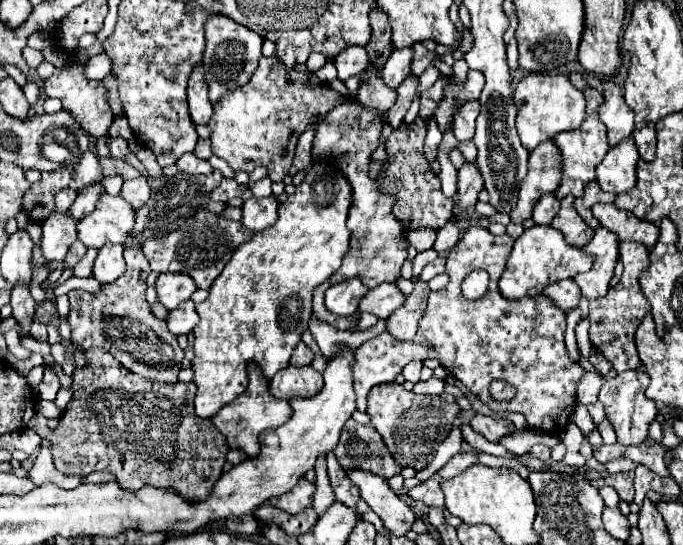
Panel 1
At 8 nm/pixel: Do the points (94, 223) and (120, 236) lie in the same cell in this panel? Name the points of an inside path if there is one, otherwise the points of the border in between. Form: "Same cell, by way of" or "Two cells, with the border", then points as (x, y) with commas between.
Same cell, by way of (107, 227)

